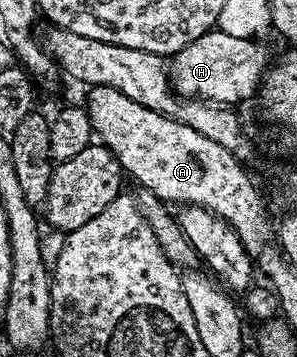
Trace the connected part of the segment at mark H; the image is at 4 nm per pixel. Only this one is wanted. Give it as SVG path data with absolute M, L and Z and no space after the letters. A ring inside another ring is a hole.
M215 28L207 30L194 44L186 44L186 48L171 55L172 89L182 98L198 98L229 108L235 107L235 102L255 99L270 65L268 50L262 43L255 38L241 40L238 36L226 36L226 32Z

